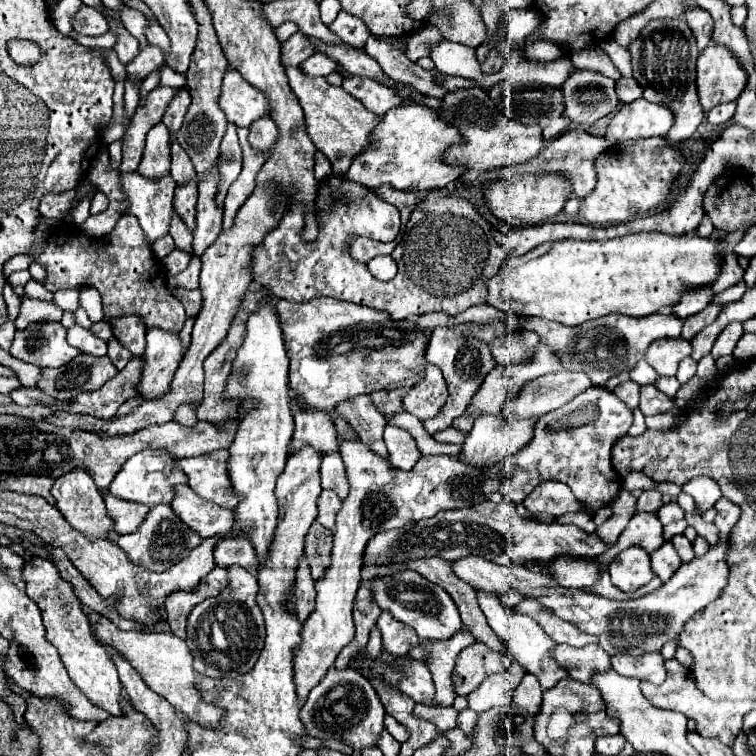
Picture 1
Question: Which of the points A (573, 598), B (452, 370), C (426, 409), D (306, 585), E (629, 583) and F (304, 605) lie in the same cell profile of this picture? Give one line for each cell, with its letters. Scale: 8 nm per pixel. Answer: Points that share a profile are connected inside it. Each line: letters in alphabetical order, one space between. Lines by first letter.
A
B
C
D F
E

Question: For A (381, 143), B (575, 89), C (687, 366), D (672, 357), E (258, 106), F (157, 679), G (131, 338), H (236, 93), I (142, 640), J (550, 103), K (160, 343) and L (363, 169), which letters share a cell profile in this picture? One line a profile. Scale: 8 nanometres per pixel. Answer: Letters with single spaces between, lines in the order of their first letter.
A L
B
C
D
E H
F I
G
J
K

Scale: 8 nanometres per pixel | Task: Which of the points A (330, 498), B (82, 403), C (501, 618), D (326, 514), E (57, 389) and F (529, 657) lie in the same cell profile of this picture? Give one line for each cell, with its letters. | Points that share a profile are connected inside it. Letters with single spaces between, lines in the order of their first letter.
A D
B
C F
E

